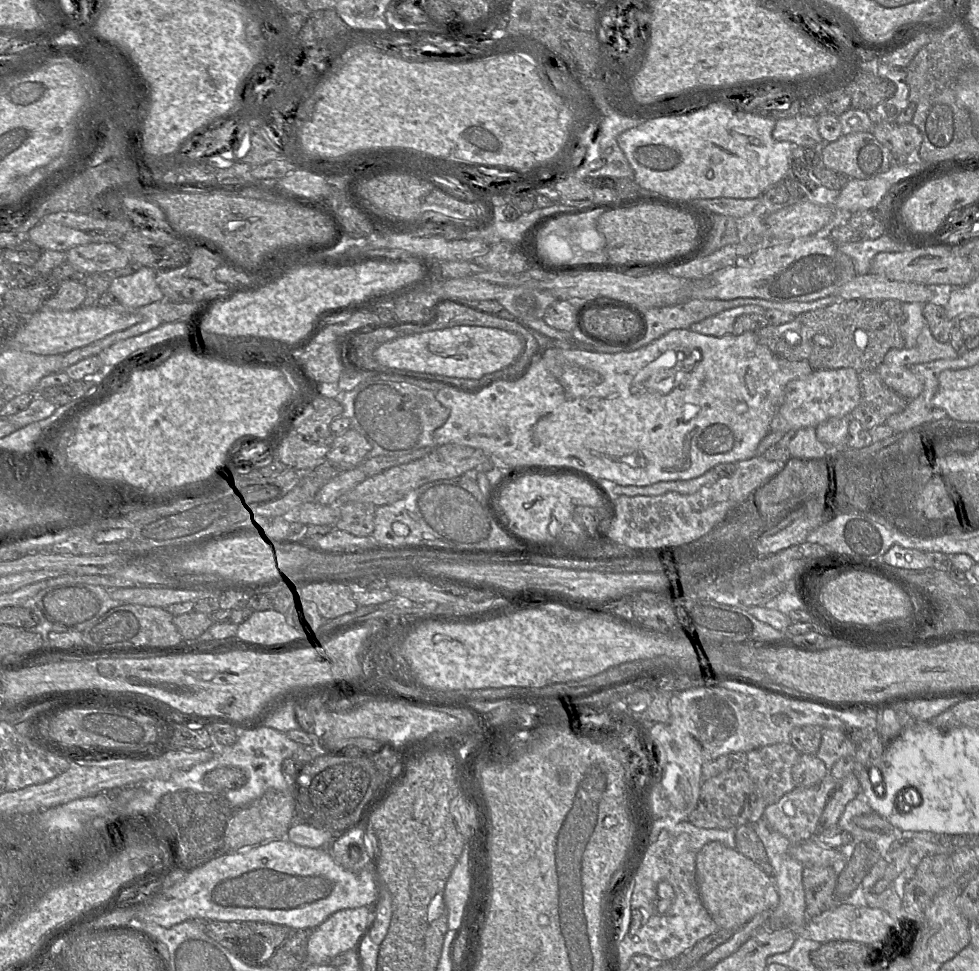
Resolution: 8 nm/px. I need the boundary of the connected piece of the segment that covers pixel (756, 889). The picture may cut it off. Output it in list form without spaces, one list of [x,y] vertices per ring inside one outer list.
[[[720,842],[707,843],[696,854],[696,880],[701,900],[719,929],[738,929],[757,914],[774,910],[779,895],[772,879],[750,858]]]

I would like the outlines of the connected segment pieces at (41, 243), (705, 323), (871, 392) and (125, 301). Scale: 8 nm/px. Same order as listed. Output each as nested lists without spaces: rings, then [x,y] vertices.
[[[41,221],[29,230],[29,241],[43,250],[67,251],[91,243],[88,233],[55,222]]]
[[[758,305],[739,306],[693,323],[689,329],[704,335],[723,337],[733,333],[738,317],[749,314],[764,315],[765,312],[766,309]]]
[[[876,370],[858,372],[861,399],[850,414],[868,431],[886,423],[887,419],[902,412],[908,400],[889,388]]]
[[[146,266],[132,275],[113,278],[109,292],[128,309],[138,309],[164,298],[156,282],[156,271]]]

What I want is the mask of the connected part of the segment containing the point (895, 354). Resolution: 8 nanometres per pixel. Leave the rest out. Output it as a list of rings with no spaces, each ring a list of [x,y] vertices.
[[[928,325],[921,330],[916,345],[912,348],[893,348],[884,356],[883,362],[897,366],[910,366],[940,359],[955,359],[958,354],[948,342],[935,339]]]

